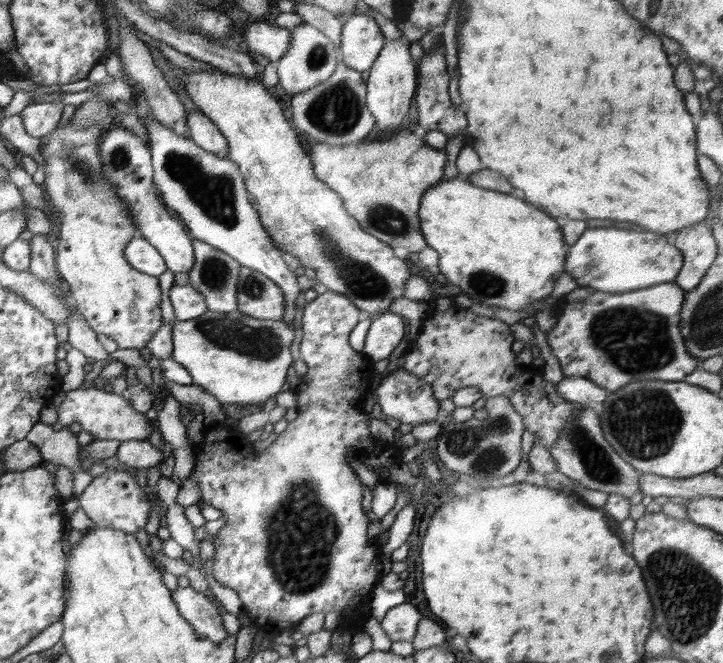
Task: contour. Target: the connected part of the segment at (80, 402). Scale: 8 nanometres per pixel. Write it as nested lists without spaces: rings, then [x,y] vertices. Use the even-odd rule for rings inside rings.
[[[92,387],[84,390],[79,388],[68,392],[66,398],[57,408],[58,420],[52,426],[54,431],[60,431],[64,426],[72,423],[80,423],[82,430],[88,431],[95,440],[118,440],[118,441],[142,441],[148,440],[156,427],[154,422],[134,410],[130,402],[122,396],[98,390]]]

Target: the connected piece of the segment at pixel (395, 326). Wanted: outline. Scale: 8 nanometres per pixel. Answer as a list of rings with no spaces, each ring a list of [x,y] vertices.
[[[389,310],[385,311],[371,322],[361,352],[370,361],[376,363],[388,358],[394,348],[407,336],[404,319]]]

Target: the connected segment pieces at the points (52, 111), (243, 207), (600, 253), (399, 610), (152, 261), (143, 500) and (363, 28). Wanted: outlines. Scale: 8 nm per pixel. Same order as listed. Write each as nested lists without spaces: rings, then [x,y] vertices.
[[[51,101],[32,103],[21,112],[22,125],[33,137],[40,138],[54,130],[62,116],[64,105]]]
[[[110,52],[110,56],[105,59],[106,70],[110,79],[122,79],[130,85],[136,87],[136,104],[134,104],[133,110],[137,113],[138,118],[144,124],[147,129],[148,136],[150,138],[150,154],[151,163],[153,166],[153,184],[158,189],[162,201],[166,206],[174,209],[178,212],[180,218],[184,220],[184,224],[188,226],[190,236],[208,243],[214,248],[222,250],[238,261],[242,266],[247,266],[257,270],[259,273],[265,274],[270,278],[273,283],[278,285],[278,288],[282,290],[282,296],[284,296],[284,315],[282,318],[286,323],[290,325],[294,322],[294,316],[296,316],[296,309],[294,309],[296,298],[300,294],[300,286],[298,285],[298,277],[288,268],[286,262],[282,260],[282,254],[278,248],[273,246],[273,242],[269,237],[269,234],[262,227],[262,223],[259,219],[259,214],[256,207],[251,202],[250,194],[246,191],[245,183],[242,175],[239,171],[239,166],[232,162],[228,157],[220,158],[216,154],[206,152],[203,148],[200,148],[191,138],[186,136],[180,136],[180,134],[174,134],[174,130],[162,126],[158,122],[158,118],[154,118],[152,110],[150,110],[150,104],[146,100],[146,94],[144,90],[138,86],[138,82],[130,80],[126,76],[126,72],[122,70],[122,64],[120,64],[119,52]]]
[[[594,228],[583,232],[569,248],[564,272],[568,272],[578,286],[589,287],[596,292],[620,294],[674,281],[683,262],[682,252],[667,235],[652,231],[640,232],[638,242],[638,232],[634,230]]]
[[[405,601],[389,609],[380,626],[392,642],[411,642],[422,618],[416,606]]]
[[[142,236],[132,238],[126,244],[126,248],[122,250],[122,254],[126,257],[126,261],[132,265],[132,268],[141,273],[158,277],[167,270],[164,258],[162,258],[158,249]]]
[[[124,467],[108,468],[106,472],[96,476],[77,497],[80,508],[97,527],[111,527],[128,534],[138,533],[148,523],[152,505],[148,499],[149,492],[132,473]]]
[[[353,13],[342,27],[339,59],[351,69],[370,70],[385,44],[385,36],[372,15]]]

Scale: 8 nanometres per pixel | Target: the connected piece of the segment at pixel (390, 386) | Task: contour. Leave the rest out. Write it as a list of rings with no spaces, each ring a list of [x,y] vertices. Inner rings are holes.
[[[403,368],[383,378],[374,397],[386,416],[404,425],[424,425],[438,418],[439,401],[428,383]]]

